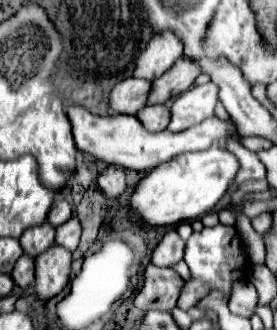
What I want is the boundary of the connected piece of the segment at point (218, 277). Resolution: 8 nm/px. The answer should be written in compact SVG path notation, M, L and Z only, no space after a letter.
M216 224L212 228L204 228L202 232L194 232L186 242L186 264L190 268L190 282L184 282L184 290L180 292L178 308L188 310L196 306L210 292L218 290L230 298L232 284L246 278L246 256L242 252L242 240L234 226Z

